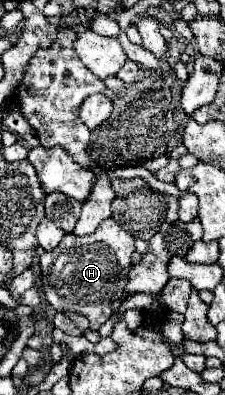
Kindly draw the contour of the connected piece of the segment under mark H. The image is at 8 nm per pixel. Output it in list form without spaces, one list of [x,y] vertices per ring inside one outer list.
[[[114,218],[104,220],[94,234],[90,236],[74,236],[66,234],[62,238],[62,244],[58,248],[44,252],[40,256],[40,282],[46,300],[50,306],[54,306],[58,312],[78,312],[88,318],[90,330],[98,330],[110,316],[112,316],[112,302],[124,296],[124,288],[128,284],[128,272],[130,272],[130,256],[134,252],[134,238],[130,232],[126,232]]]

